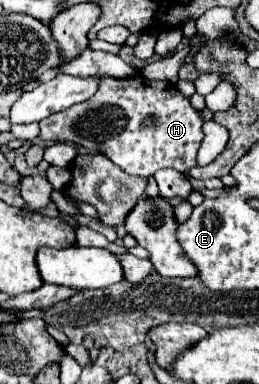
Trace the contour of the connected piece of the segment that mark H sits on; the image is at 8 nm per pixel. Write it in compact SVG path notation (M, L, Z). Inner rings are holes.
M134 75L126 79L102 79L98 91L88 101L76 103L40 121L40 139L74 143L88 151L104 153L128 175L150 177L166 167L180 173L188 173L196 167L196 155L204 133L200 113L176 85ZM148 117L154 119L154 123L144 127L144 119Z

